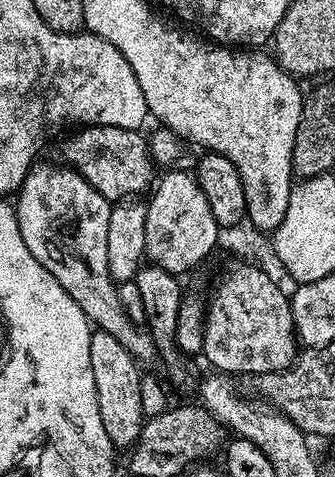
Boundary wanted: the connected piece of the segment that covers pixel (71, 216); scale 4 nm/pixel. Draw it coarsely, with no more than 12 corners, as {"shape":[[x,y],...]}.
{"shape":[[62,163],[16,194],[36,263],[135,361],[158,357],[108,267],[112,202]]}

